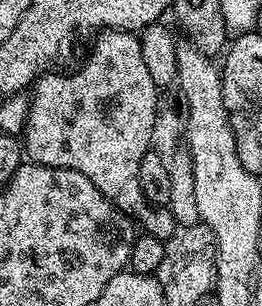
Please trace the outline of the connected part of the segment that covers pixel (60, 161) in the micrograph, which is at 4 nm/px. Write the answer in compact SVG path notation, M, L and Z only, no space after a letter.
M105 30L100 33L101 36L97 40L97 45L93 48L93 53L89 56L89 61L86 62L85 68L81 68L78 72L73 72L70 76L64 76L61 72L53 72L54 70L46 71L44 74L37 77L31 88L31 99L29 101L29 117L26 118L26 124L23 133L23 148L27 153L28 159L34 164L42 164L48 168L66 168L67 170L75 170L79 174L83 174L88 178L95 187L97 187L113 205L117 207L126 216L132 218L138 225L141 224L148 235L159 238L160 240L169 242L173 236L176 237L179 232L179 227L175 218L172 216L168 207L157 206L149 203L149 199L141 193L139 186L139 166L143 162L143 158L150 152L150 144L152 142L152 127L155 126L156 116L159 111L157 104L157 92L159 85L153 81L151 74L147 71L147 65L143 62L143 50L141 49L140 39L131 32L114 32Z

